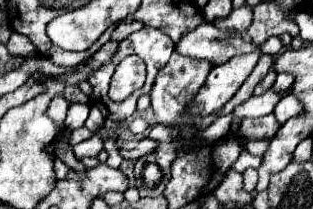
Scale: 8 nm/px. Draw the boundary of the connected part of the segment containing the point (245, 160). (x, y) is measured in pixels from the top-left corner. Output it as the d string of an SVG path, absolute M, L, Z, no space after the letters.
M246 148L242 150L242 154L240 154L240 158L234 162L234 170L236 172L242 172L242 170L246 170L248 166L252 166L252 168L258 168L258 164L260 164L260 158L258 156L252 156Z

